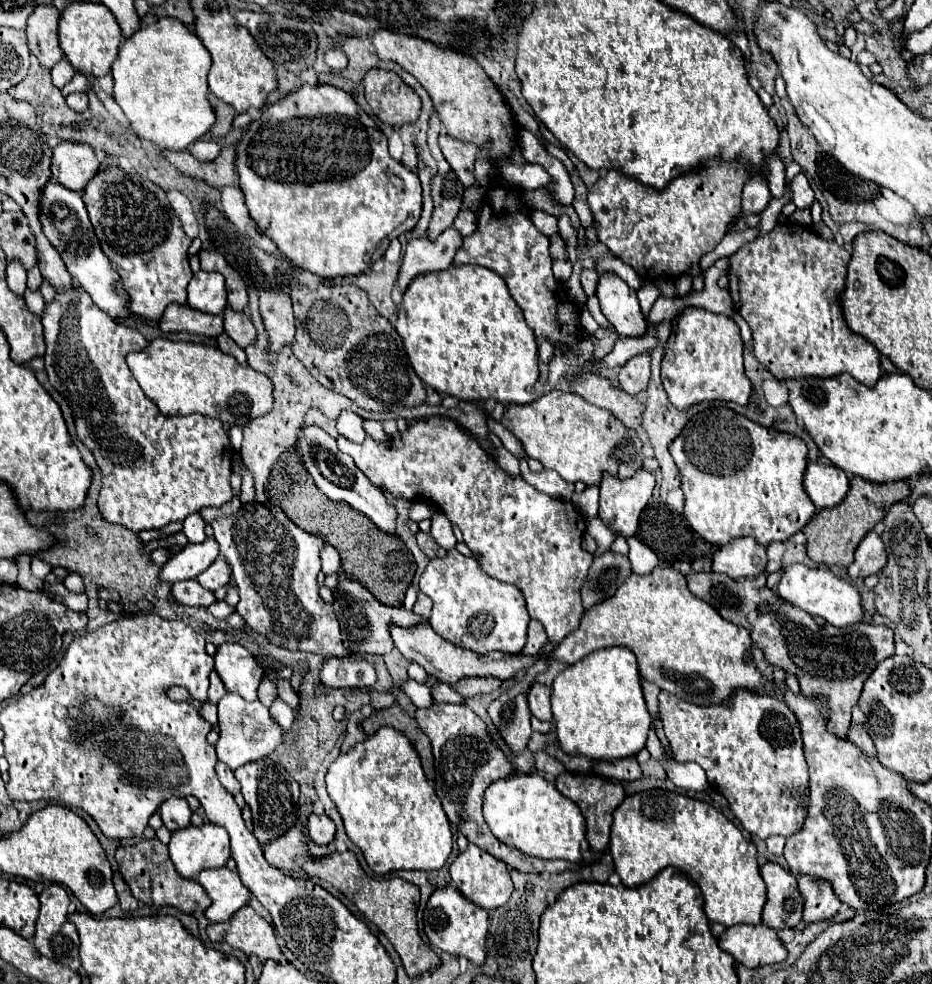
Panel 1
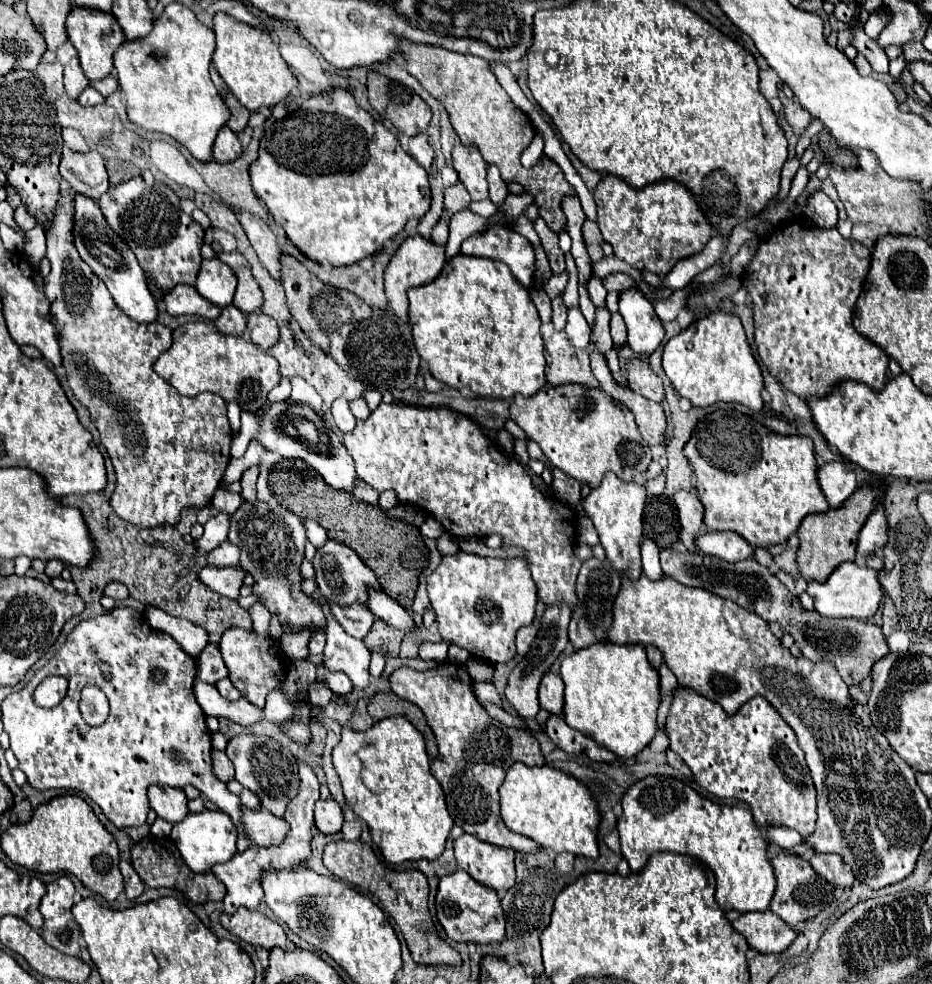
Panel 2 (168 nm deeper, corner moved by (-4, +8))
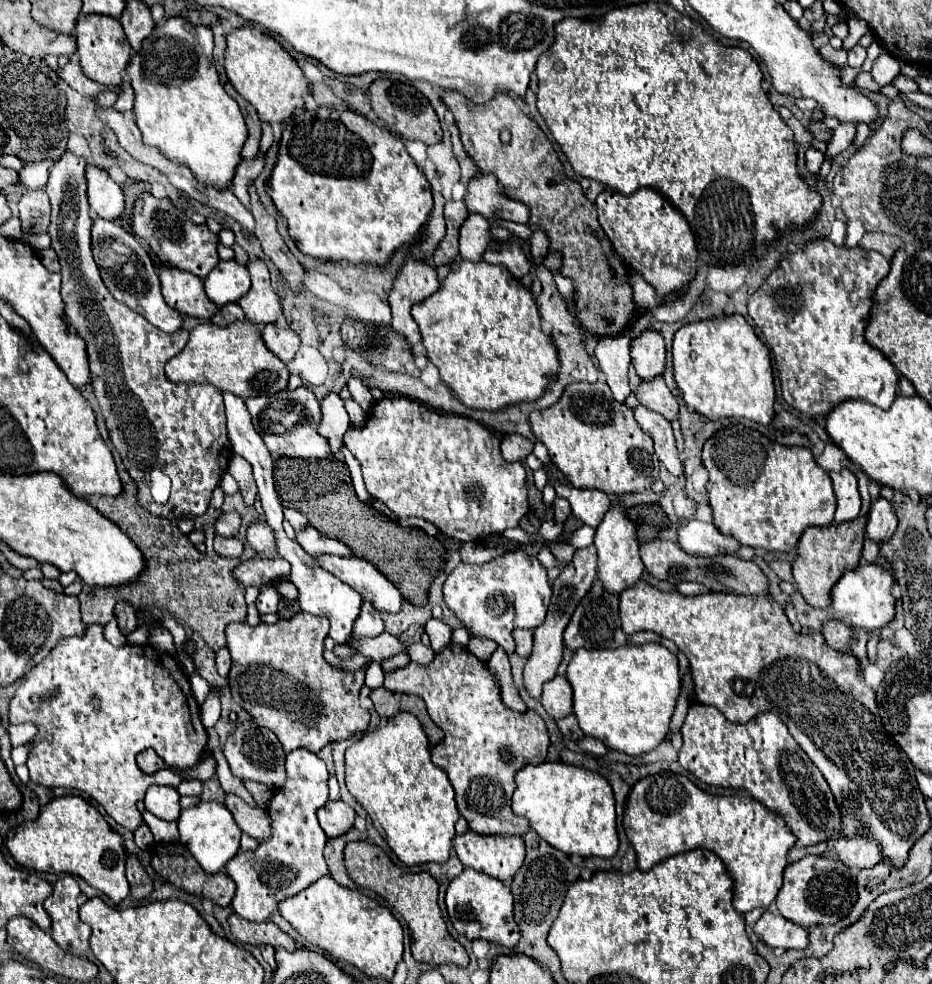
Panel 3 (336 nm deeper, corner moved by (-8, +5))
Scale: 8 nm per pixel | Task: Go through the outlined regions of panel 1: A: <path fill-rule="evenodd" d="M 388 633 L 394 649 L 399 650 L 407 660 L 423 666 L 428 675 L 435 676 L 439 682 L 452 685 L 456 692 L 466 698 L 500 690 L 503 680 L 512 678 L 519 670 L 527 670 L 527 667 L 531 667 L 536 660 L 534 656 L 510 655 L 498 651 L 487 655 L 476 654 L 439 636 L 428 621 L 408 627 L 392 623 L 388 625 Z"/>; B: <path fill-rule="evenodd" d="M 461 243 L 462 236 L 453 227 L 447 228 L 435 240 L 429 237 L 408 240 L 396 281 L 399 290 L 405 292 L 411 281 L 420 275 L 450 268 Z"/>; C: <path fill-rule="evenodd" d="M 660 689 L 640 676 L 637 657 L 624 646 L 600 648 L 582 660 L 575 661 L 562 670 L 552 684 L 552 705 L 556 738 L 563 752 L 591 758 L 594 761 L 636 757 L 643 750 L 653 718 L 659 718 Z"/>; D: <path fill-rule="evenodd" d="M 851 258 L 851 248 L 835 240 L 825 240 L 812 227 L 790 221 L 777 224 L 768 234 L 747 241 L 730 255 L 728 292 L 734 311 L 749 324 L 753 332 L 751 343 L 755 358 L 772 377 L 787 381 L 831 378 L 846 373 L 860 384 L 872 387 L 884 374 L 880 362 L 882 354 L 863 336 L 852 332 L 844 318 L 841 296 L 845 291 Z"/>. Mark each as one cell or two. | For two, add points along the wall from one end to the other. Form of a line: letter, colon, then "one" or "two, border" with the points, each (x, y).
A: two, border (501, 681), (493, 675), (466, 676), (459, 678), (451, 684)
B: one
C: two, border (642, 679), (641, 689), (645, 705), (648, 713), (653, 717)
D: one

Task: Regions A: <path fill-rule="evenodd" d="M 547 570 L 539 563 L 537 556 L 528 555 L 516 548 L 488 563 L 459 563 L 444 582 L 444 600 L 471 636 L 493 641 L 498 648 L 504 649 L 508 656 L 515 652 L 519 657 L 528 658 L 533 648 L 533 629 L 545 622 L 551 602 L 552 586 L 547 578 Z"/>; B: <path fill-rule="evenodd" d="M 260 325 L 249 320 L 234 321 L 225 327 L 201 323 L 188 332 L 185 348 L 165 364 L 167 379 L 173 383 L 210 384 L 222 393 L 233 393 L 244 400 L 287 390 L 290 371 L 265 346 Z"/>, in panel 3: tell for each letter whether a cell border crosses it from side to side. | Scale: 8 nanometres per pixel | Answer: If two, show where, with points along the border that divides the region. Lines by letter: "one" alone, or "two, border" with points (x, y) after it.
A: two, border (532, 629), (530, 627), (517, 627), (511, 633), (515, 651)
B: one

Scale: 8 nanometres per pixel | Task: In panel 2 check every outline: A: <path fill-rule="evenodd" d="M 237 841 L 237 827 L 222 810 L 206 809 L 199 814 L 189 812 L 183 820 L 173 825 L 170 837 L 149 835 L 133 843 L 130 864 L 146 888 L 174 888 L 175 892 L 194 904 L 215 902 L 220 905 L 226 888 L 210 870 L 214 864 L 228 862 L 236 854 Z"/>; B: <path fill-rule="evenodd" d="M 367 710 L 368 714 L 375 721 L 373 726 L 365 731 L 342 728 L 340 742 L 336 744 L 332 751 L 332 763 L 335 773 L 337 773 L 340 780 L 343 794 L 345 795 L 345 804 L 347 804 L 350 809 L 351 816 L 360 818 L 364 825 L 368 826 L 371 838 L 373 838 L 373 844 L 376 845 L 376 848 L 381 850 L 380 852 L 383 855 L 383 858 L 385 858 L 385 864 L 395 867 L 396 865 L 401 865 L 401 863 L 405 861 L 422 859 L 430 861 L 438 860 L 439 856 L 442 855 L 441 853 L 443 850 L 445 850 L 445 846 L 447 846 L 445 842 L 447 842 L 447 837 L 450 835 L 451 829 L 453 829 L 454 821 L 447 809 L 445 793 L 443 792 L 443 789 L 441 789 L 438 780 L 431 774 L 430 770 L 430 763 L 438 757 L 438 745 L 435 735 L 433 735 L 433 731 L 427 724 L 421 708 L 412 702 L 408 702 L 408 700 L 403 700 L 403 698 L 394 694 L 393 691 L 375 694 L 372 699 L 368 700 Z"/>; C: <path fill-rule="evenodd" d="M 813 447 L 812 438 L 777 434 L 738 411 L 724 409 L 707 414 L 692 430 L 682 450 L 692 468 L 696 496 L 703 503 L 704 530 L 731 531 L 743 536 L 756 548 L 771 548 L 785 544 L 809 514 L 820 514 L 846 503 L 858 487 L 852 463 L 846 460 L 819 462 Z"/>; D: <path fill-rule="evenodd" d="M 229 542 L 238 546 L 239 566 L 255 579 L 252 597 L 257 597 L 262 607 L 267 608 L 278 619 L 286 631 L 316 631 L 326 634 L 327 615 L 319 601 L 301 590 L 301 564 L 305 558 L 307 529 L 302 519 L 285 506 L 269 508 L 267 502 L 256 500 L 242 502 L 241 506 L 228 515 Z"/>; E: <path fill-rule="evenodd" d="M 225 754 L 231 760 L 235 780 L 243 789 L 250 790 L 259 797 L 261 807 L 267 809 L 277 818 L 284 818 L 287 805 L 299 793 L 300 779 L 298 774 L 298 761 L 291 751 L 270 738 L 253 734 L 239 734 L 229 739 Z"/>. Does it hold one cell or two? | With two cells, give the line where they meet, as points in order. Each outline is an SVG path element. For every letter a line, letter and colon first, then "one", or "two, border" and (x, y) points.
A: two, border (170, 836), (182, 860), (190, 869), (197, 873), (209, 871)
B: two, border (375, 722), (384, 717), (403, 715), (422, 734), (425, 751), (431, 761)
C: two, border (819, 462), (815, 470), (816, 480), (830, 507)
D: one
E: one

